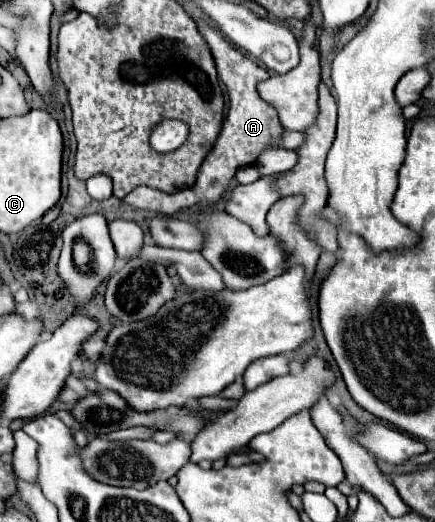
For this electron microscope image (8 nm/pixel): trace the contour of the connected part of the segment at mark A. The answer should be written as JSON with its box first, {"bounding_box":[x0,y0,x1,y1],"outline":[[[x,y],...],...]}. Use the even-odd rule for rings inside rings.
{"bounding_box":[121,25,285,217],"outline":[[[199,25],[199,31],[207,39],[207,43],[211,45],[211,53],[213,53],[215,63],[217,63],[219,79],[225,83],[227,93],[229,93],[229,111],[227,111],[227,117],[223,123],[223,131],[221,131],[215,147],[211,149],[211,153],[203,161],[203,165],[199,169],[197,183],[193,187],[187,187],[187,189],[177,191],[173,195],[167,195],[167,193],[151,189],[151,187],[137,187],[127,197],[121,199],[123,207],[139,209],[139,211],[147,211],[153,215],[163,215],[163,217],[173,217],[181,211],[195,207],[195,205],[213,207],[223,199],[237,169],[253,165],[255,157],[259,157],[259,153],[263,153],[267,149],[277,149],[281,143],[281,135],[285,129],[279,121],[279,115],[275,113],[275,107],[267,105],[257,93],[257,83],[261,83],[269,77],[267,69],[259,67],[247,55],[233,49],[219,31],[215,31],[207,25]]]}

